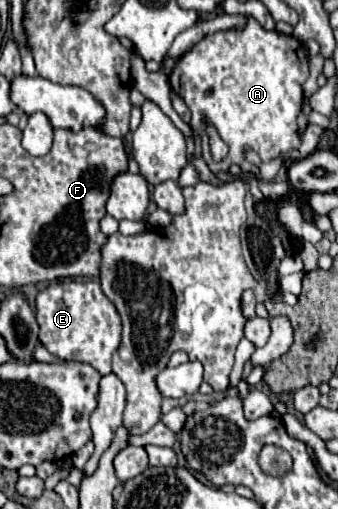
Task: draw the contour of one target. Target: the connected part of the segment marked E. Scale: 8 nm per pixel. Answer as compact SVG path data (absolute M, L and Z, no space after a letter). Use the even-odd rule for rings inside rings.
M58 281L48 285L36 297L36 319L40 325L40 343L58 359L90 363L100 375L112 371L112 353L120 345L120 317L114 305L102 293L98 281Z

